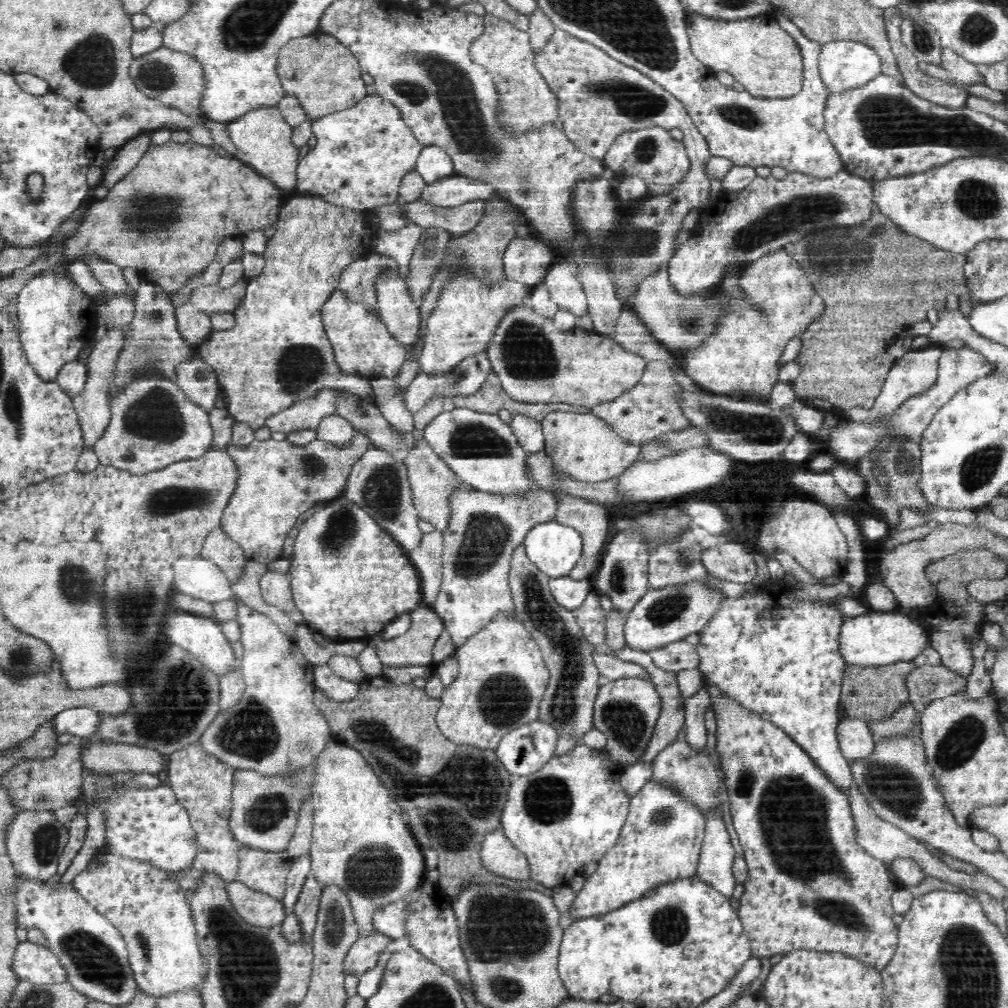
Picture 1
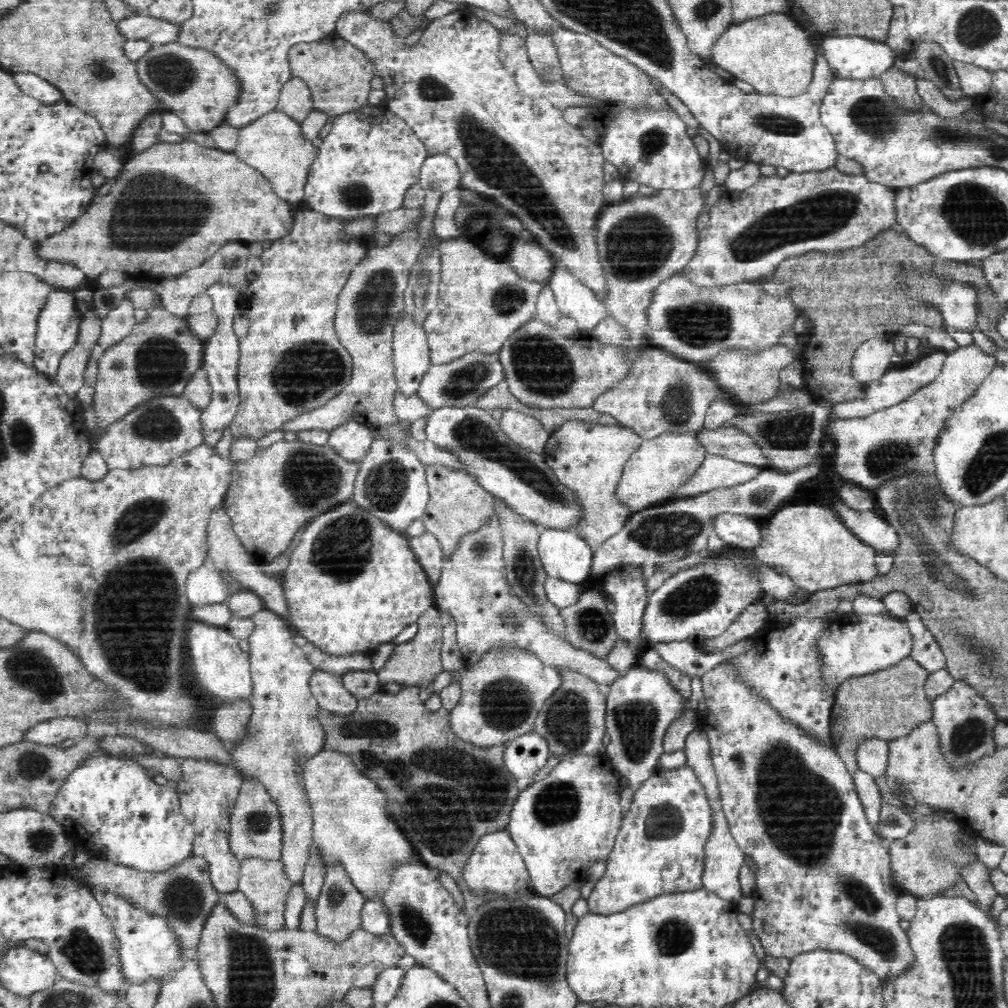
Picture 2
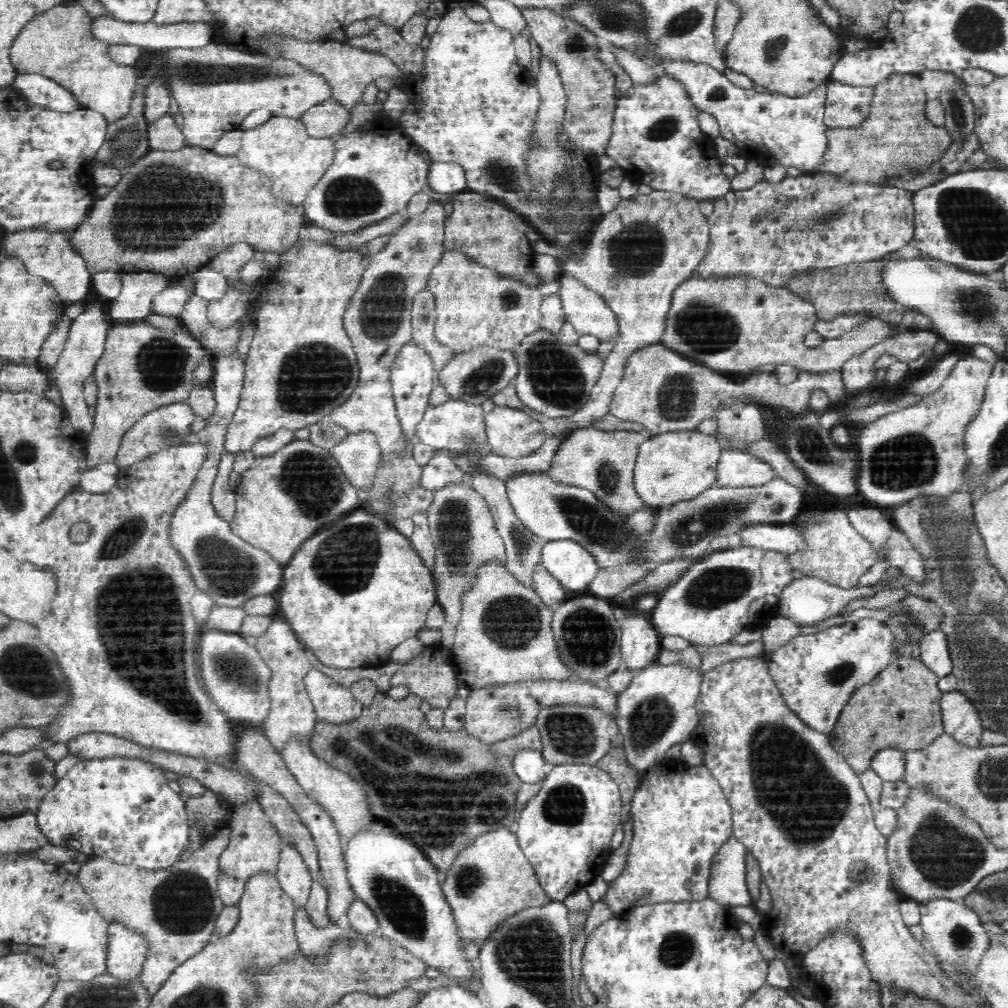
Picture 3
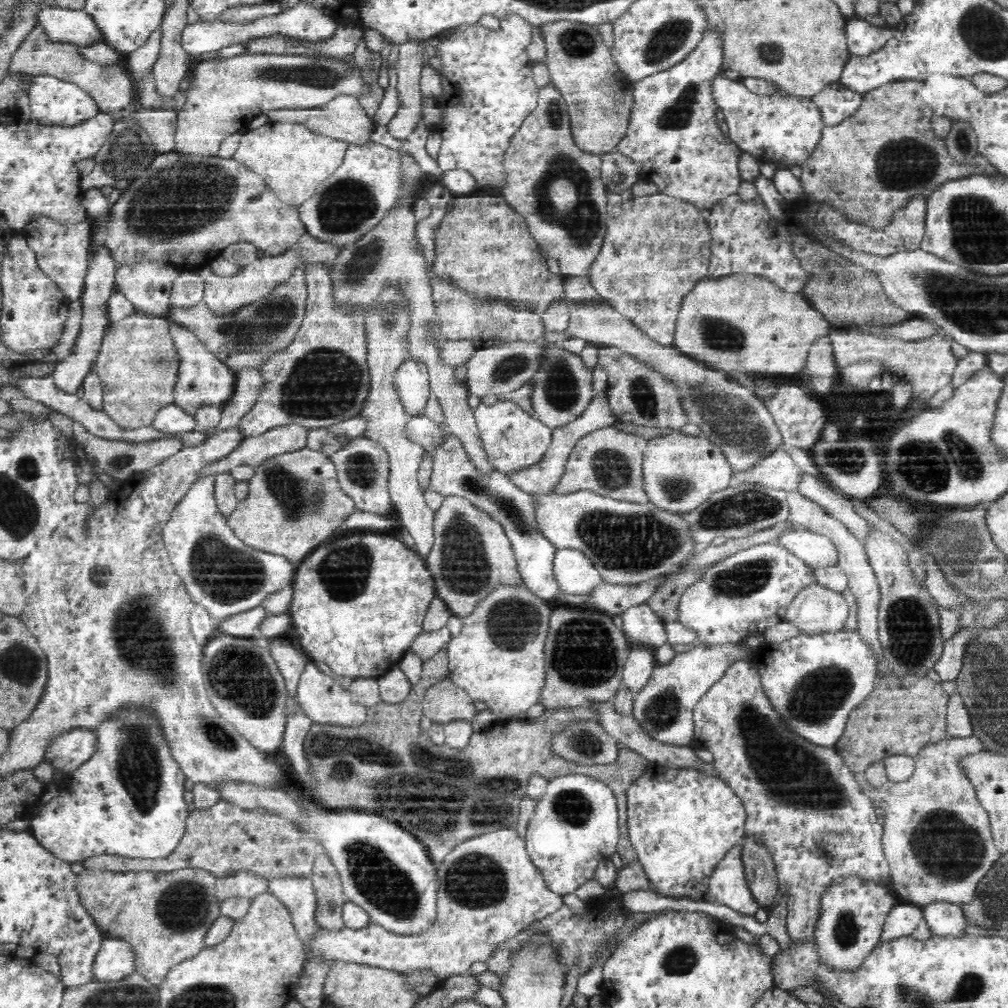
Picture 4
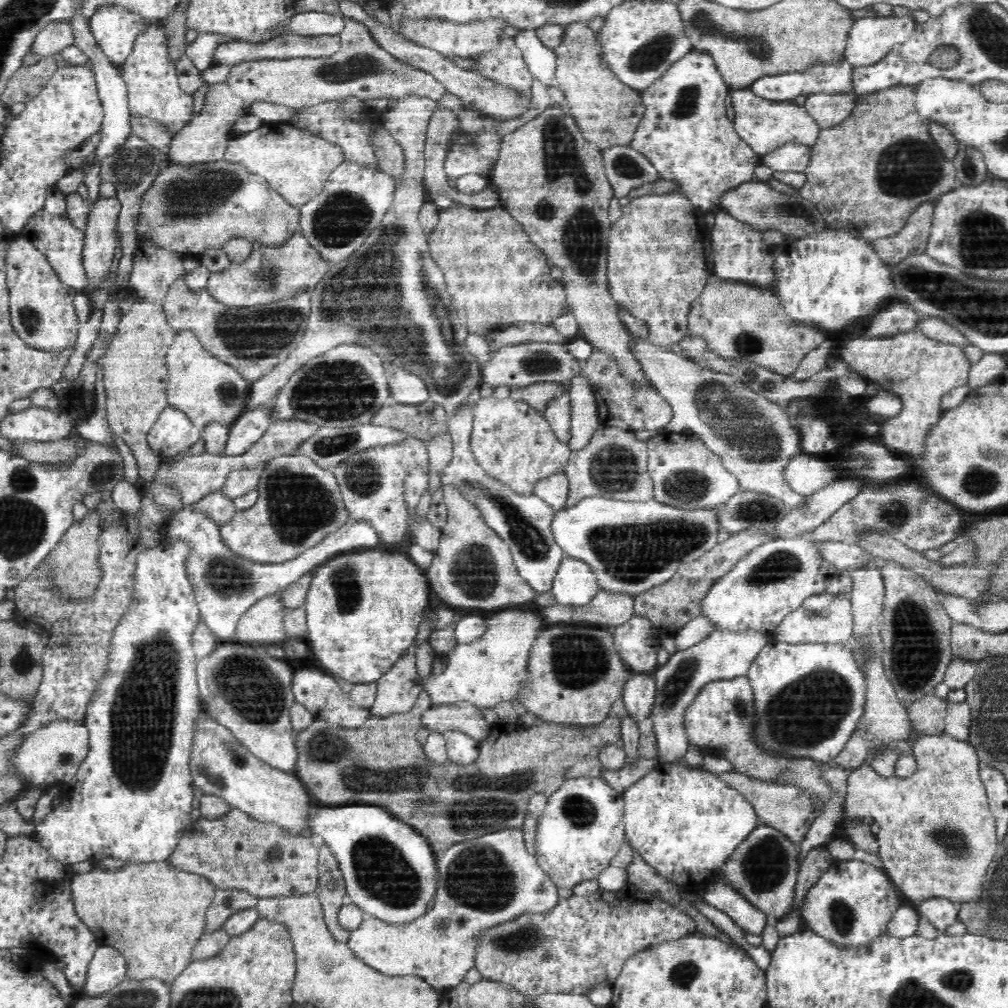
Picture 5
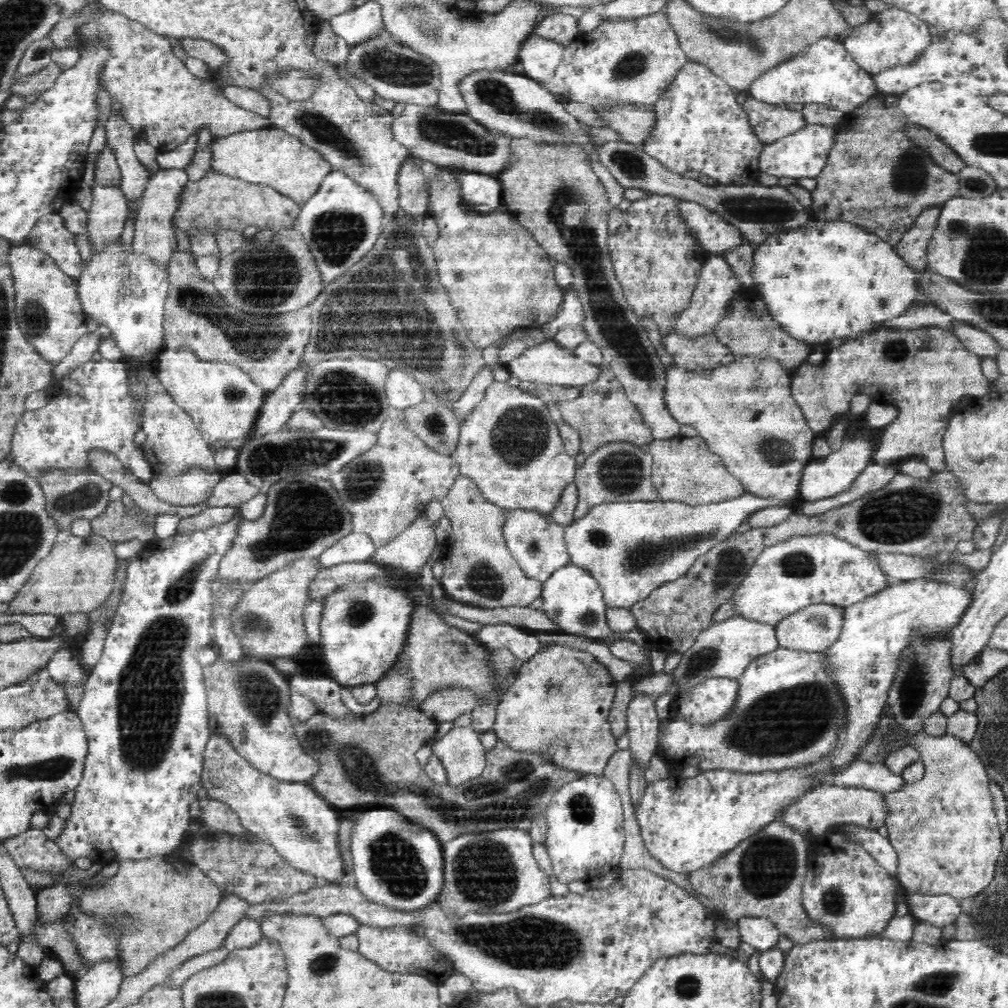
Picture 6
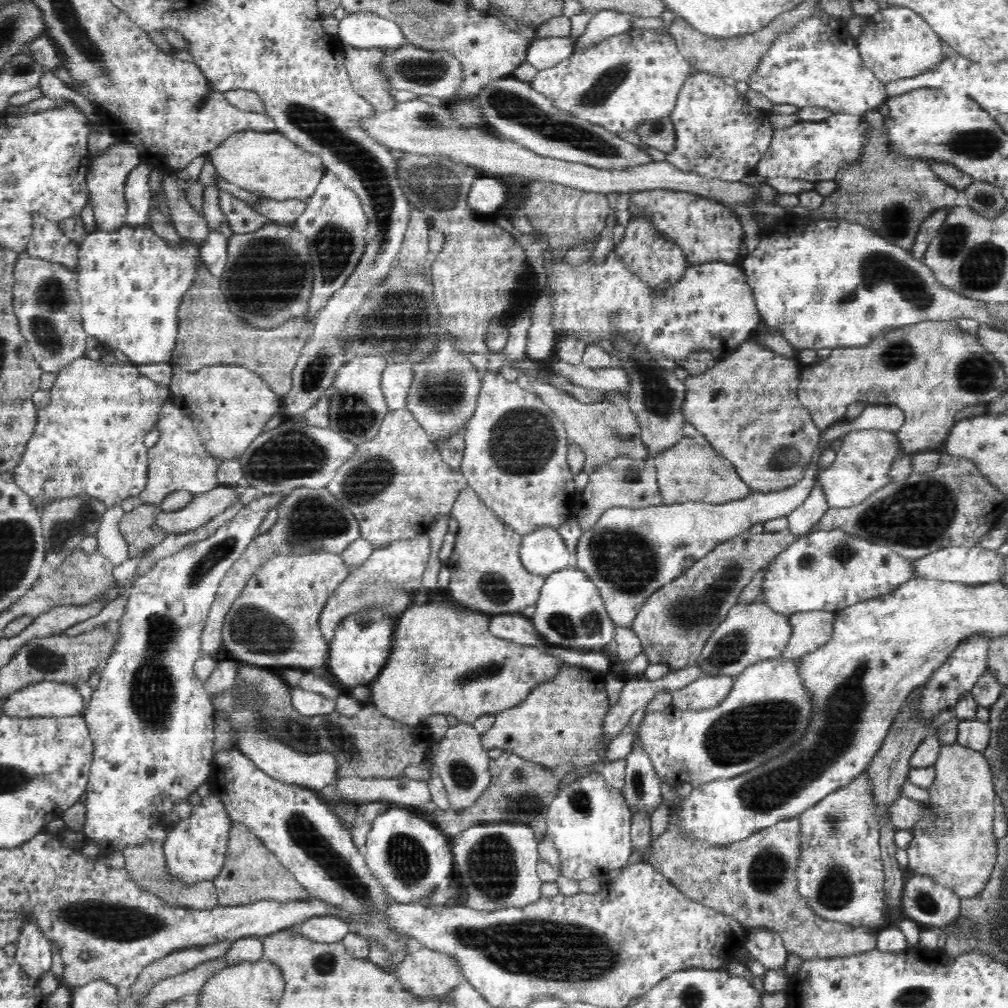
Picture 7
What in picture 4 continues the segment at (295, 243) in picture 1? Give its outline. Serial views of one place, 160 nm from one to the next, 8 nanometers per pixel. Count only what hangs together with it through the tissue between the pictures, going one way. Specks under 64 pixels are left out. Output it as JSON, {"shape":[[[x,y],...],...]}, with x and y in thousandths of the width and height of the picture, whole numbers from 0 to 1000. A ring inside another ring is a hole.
{"shape":[[[310,261],[303,266],[305,278],[305,301],[301,320],[298,322],[292,337],[282,347],[274,348],[261,363],[256,364],[263,380],[259,383],[253,402],[238,416],[235,421],[241,435],[262,431],[270,425],[295,421],[310,427],[323,427],[331,420],[355,413],[363,400],[365,388],[368,385],[368,369],[364,360],[364,332],[360,315],[355,307],[352,312],[341,312],[335,307],[329,296],[329,278],[326,272],[329,261]]]}

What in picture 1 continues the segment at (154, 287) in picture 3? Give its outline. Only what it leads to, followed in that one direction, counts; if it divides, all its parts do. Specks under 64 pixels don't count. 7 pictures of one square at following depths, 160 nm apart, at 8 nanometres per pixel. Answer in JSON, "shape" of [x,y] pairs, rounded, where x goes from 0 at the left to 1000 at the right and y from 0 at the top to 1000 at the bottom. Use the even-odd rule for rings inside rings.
{"shape":[[[123,323],[107,325],[105,333],[97,340],[93,340],[89,353],[85,358],[86,376],[83,385],[71,394],[72,404],[77,412],[78,422],[82,429],[85,445],[93,445],[96,437],[99,437],[103,427],[107,425],[110,416],[110,397],[107,392],[107,383],[111,379],[112,366],[115,365],[117,351],[124,341],[122,335]]]}

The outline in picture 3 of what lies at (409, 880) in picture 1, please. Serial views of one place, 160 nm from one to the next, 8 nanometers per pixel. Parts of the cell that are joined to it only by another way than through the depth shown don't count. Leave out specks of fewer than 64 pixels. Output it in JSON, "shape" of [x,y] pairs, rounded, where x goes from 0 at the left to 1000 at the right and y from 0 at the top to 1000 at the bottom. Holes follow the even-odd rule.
{"shape":[[[290,730],[279,748],[286,764],[294,771],[296,778],[302,783],[308,794],[313,794],[328,810],[328,813],[335,822],[339,834],[346,833],[351,826],[358,822],[377,819],[377,813],[371,812],[365,805],[365,793],[362,792],[361,783],[353,778],[349,770],[341,768],[333,761],[317,754],[299,732]]]}

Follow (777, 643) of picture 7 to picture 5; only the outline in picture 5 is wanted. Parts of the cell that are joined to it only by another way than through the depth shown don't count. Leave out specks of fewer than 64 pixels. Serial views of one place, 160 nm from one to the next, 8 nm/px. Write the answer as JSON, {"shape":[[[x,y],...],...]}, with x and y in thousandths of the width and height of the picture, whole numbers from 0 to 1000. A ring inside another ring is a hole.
{"shape":[[[739,624],[736,627],[708,625],[692,639],[672,645],[659,661],[653,661],[649,665],[652,684],[650,698],[644,711],[647,712],[655,758],[670,757],[682,747],[685,737],[679,722],[679,706],[683,704],[694,683],[710,675],[740,670],[754,646],[767,635],[763,627],[752,627],[749,624]]]}

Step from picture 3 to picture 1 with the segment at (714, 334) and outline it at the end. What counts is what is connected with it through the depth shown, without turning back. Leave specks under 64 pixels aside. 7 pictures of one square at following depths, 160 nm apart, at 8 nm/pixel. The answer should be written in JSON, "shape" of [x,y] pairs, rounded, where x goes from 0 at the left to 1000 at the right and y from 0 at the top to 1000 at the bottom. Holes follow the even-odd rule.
{"shape":[[[661,268],[643,274],[634,282],[634,289],[628,294],[627,306],[643,324],[647,333],[667,349],[693,344],[697,337],[707,330],[710,315],[714,313],[714,308],[706,296],[696,294],[694,291],[677,294],[666,281]]]}

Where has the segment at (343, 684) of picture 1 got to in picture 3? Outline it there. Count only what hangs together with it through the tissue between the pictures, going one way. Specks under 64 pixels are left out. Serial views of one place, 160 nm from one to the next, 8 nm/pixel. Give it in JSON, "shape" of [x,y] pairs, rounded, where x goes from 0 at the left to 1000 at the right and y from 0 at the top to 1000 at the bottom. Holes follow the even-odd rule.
{"shape":[[[310,664],[301,675],[304,687],[312,699],[315,715],[341,718],[355,712],[361,700],[339,682],[315,664]]]}

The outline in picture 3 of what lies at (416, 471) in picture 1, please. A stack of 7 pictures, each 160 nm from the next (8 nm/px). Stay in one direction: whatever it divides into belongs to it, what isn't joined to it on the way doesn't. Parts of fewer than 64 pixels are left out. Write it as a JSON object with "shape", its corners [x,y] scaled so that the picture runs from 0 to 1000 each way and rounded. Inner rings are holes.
{"shape":[[[444,480],[442,484],[437,484],[437,486],[431,487],[430,490],[431,498],[429,498],[429,501],[424,505],[423,513],[432,543],[429,569],[434,589],[434,599],[442,609],[442,617],[437,625],[438,628],[437,639],[439,639],[439,643],[447,646],[453,621],[457,615],[458,595],[456,595],[456,592],[469,580],[471,565],[477,560],[480,560],[486,555],[490,555],[490,557],[496,559],[496,562],[501,563],[502,546],[498,534],[495,532],[491,516],[486,509],[484,500],[474,488],[462,483],[460,480]]]}

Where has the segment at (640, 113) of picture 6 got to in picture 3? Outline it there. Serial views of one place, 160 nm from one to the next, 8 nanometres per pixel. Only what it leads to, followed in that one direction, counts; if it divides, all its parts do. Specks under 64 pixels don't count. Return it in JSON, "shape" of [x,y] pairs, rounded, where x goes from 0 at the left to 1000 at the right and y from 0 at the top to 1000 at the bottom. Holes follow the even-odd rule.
{"shape":[[[524,8],[517,10],[517,14],[523,23],[522,31],[532,40],[538,55],[551,63],[556,72],[563,95],[559,130],[569,142],[570,149],[599,154],[601,144],[606,139],[608,113],[613,98],[609,96],[611,73],[593,61],[595,39],[572,21],[558,17],[544,8]]]}

